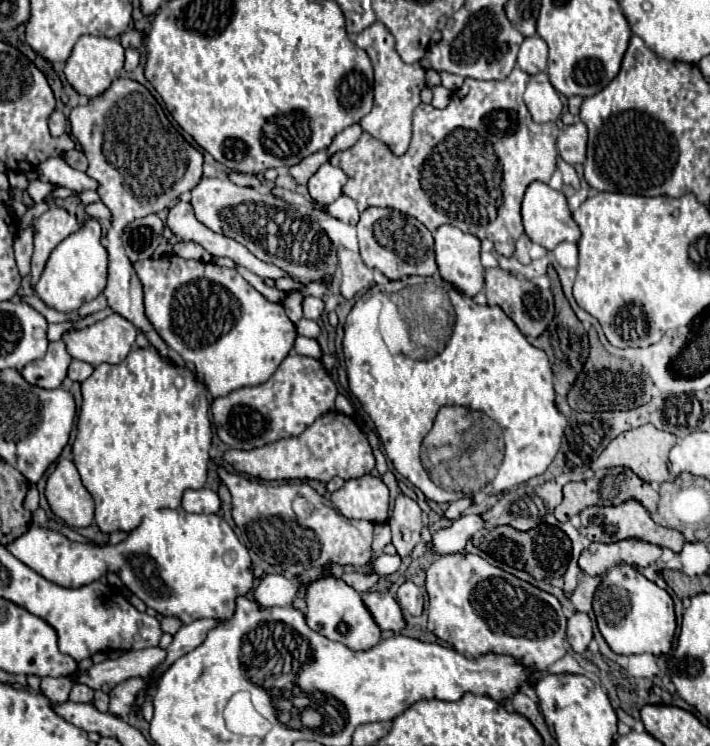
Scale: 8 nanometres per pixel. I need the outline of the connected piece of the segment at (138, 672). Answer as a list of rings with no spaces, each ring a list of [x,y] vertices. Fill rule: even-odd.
[[[153,646],[147,650],[131,650],[121,654],[119,658],[109,658],[101,664],[93,664],[79,676],[79,682],[87,684],[93,690],[109,692],[109,686],[113,690],[123,680],[129,680],[133,676],[149,676],[159,664],[165,662],[165,654],[167,652],[161,646]]]

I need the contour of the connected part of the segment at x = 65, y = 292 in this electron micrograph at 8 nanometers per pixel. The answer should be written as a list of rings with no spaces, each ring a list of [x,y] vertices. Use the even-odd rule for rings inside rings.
[[[91,218],[51,252],[45,270],[35,286],[35,294],[47,306],[59,312],[75,312],[85,302],[85,298],[97,298],[105,284],[107,284],[107,250],[101,244],[101,226],[95,218]]]

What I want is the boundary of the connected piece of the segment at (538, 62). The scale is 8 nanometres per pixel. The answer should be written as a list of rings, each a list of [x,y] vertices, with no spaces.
[[[537,34],[529,36],[523,40],[519,56],[517,56],[517,66],[527,72],[527,74],[537,74],[547,68],[547,44],[541,40]]]

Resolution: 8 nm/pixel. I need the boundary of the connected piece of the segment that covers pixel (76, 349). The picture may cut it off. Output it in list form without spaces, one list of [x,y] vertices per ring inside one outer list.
[[[111,314],[83,330],[65,330],[61,340],[67,346],[67,352],[83,362],[89,362],[91,366],[97,366],[101,362],[109,362],[109,364],[119,364],[121,360],[125,360],[125,356],[133,350],[135,346],[135,336],[137,336],[137,328],[125,320],[121,314]]]

